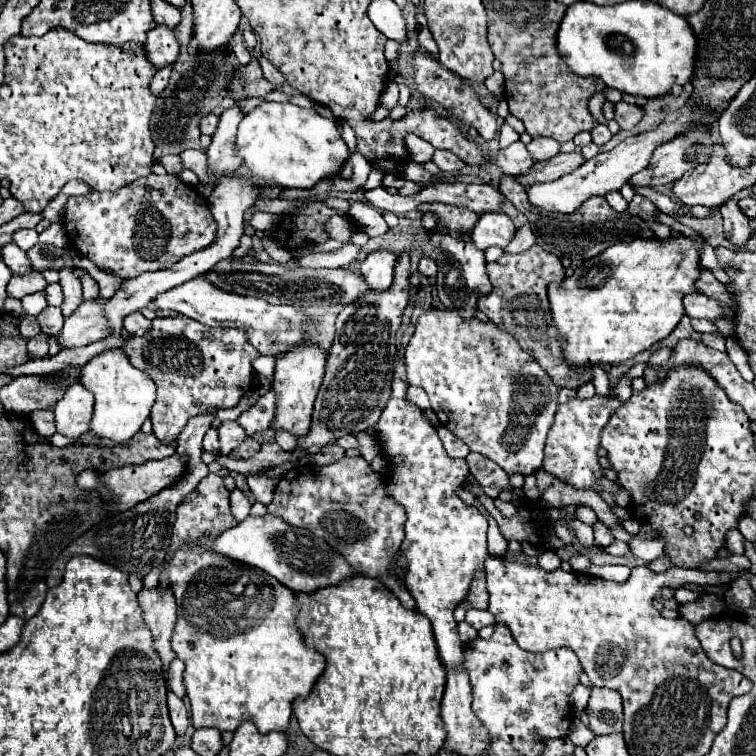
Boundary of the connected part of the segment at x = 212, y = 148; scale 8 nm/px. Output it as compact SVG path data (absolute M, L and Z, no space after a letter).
M227 109L221 115L219 127L213 135L213 143L207 149L209 171L217 177L233 175L241 167L239 155L235 153L235 133L245 115L247 115L245 109Z

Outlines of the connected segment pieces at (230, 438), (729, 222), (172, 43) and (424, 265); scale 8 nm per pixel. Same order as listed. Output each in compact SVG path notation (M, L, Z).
M225 421L219 427L219 441L221 441L221 447L225 449L225 455L229 455L245 437L247 433L237 421Z
M727 201L725 205L721 205L721 215L723 215L725 239L729 239L737 247L745 247L753 233L749 227L749 217L741 213L737 201Z
M163 25L149 31L145 49L147 49L147 61L151 61L155 69L173 65L179 55L179 43L175 39L175 33Z
M421 257L419 273L425 275L425 277L435 277L437 275L437 263L431 257Z

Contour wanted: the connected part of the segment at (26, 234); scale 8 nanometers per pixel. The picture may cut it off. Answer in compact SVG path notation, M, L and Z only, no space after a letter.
M21 229L15 233L13 241L23 249L23 251L29 251L29 247L33 247L37 243L37 231L35 229Z

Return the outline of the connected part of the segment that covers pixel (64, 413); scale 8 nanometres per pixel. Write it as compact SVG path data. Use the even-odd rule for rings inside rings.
M81 383L71 385L71 389L65 391L65 397L53 409L57 431L71 439L77 439L89 431L93 403L95 399L91 397L91 391L83 389Z

